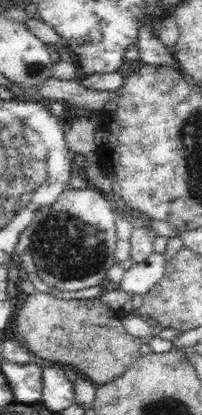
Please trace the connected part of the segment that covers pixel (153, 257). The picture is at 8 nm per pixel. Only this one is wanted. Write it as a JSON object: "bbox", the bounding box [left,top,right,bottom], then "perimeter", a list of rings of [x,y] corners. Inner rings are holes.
{"bbox":[118,252,166,296],"perimeter":[[[151,252],[149,257],[134,263],[125,270],[118,289],[125,291],[129,296],[138,294],[145,296],[147,291],[153,289],[163,279],[166,269],[165,256],[161,253]]]}

